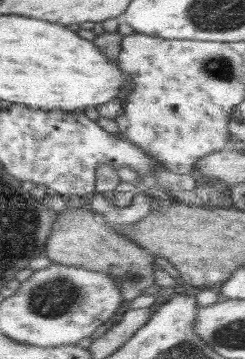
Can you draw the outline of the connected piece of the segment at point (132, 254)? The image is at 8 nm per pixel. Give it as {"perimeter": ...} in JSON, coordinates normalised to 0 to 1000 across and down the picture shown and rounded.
{"perimeter":[[[282,582],[241,591],[212,624],[180,710],[216,730],[335,741],[384,758],[433,758],[457,769],[498,813],[498,838],[543,838],[580,825],[588,808],[629,797],[633,710],[596,691],[531,674],[514,657],[490,657],[461,630],[400,604],[376,585]]]}

